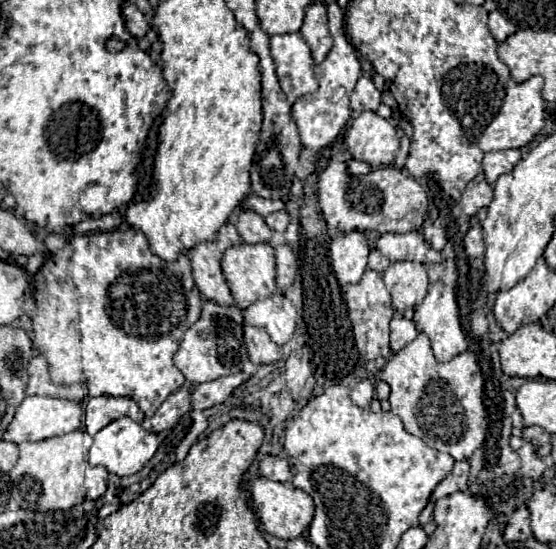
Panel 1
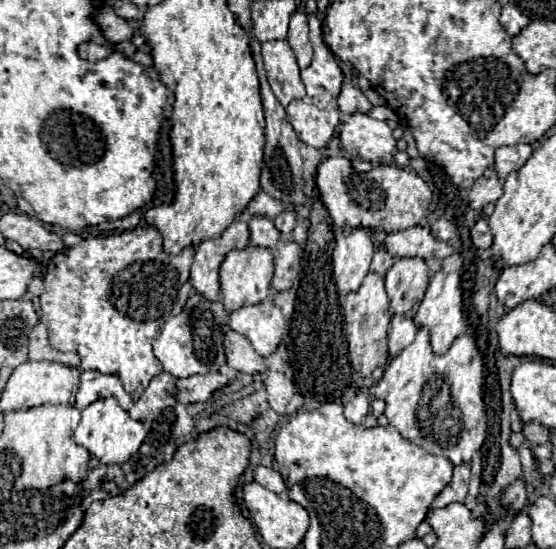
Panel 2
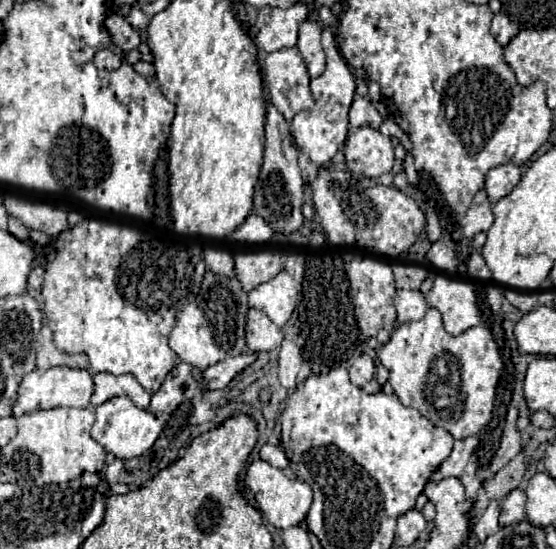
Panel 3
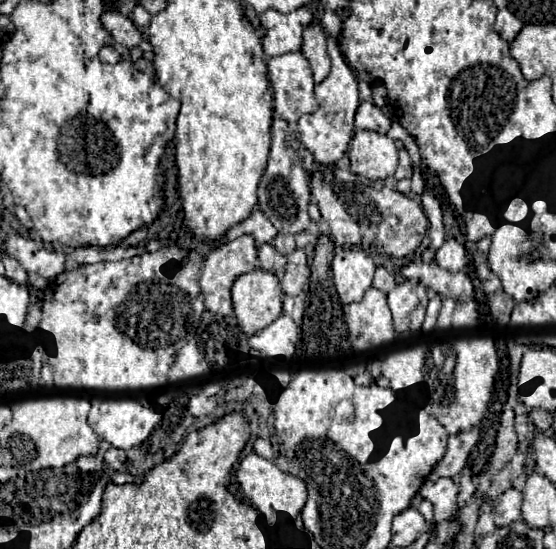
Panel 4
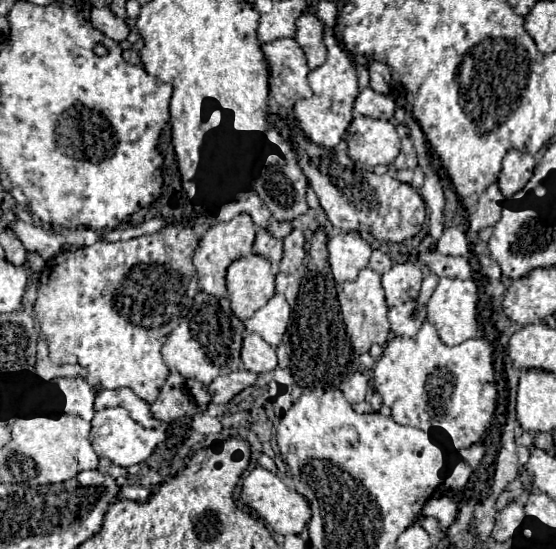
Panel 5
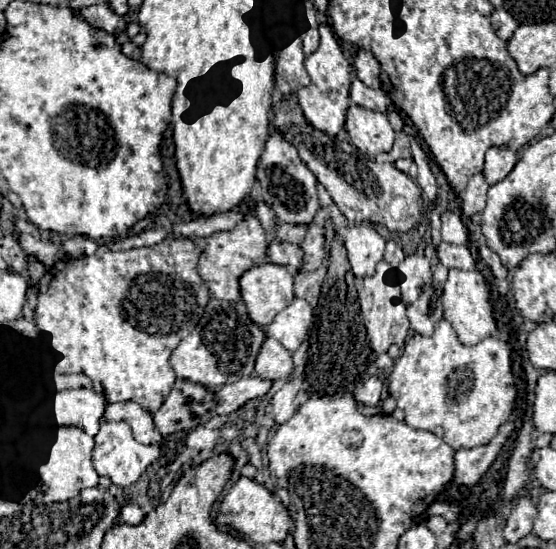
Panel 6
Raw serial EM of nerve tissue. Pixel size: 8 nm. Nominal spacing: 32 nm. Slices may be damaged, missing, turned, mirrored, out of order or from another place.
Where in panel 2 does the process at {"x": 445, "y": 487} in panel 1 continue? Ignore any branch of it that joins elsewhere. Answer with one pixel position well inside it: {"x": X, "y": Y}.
{"x": 456, "y": 492}

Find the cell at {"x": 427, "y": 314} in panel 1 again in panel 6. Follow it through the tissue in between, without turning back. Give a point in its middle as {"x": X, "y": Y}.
{"x": 467, "y": 303}

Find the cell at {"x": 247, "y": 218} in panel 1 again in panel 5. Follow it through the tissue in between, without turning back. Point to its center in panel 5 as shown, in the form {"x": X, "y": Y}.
{"x": 269, "y": 247}

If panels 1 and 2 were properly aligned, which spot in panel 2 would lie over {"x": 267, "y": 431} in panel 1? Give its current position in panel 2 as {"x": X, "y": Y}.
{"x": 257, "y": 440}

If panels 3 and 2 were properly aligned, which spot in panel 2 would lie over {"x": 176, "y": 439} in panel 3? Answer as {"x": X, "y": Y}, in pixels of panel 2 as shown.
{"x": 161, "y": 447}

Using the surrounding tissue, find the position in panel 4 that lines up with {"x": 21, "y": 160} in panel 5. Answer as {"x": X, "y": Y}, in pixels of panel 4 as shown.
{"x": 24, "y": 173}

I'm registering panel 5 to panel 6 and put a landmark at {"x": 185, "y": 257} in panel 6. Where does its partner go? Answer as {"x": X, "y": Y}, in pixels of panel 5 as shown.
{"x": 182, "y": 245}

